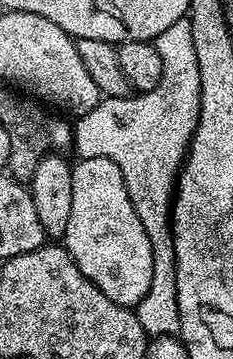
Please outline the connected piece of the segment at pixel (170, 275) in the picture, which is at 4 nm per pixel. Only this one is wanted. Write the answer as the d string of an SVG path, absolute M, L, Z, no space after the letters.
M183 18L177 20L176 22L172 22L172 26L168 26L168 30L164 30L164 34L161 39L163 41L168 42L169 40L174 40L174 44L170 44L167 48L164 48L164 51L161 53L162 61L165 64L165 73L163 75L162 80L151 92L144 92L141 94L131 94L126 98L112 98L111 96L99 99L99 102L96 106L92 106L92 110L88 110L84 113L84 115L77 117L73 121L72 127L74 129L74 142L72 145L73 151L78 151L77 154L81 159L87 160L88 158L109 158L111 162L116 162L116 166L120 166L120 174L124 174L124 186L128 186L128 198L132 198L132 206L136 206L136 214L140 217L140 222L144 222L144 230L148 234L148 242L152 242L152 286L148 286L148 294L144 294L144 298L140 298L140 302L136 305L136 311L138 314L138 321L140 322L140 326L144 326L144 330L146 331L147 337L153 338L155 336L178 336L180 333L180 302L176 302L176 254L174 253L174 233L172 231L172 197L176 191L176 181L178 179L179 171L186 159L187 151L190 147L190 139L194 136L194 131L196 130L196 126L198 125L198 119L200 118L200 66L196 63L196 49L192 46L192 26L190 25L189 19Z

